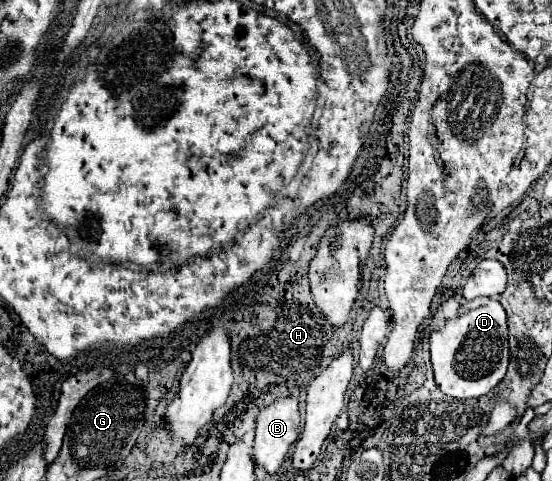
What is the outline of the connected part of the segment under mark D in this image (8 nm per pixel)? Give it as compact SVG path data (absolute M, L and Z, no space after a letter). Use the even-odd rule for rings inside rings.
M477 297L459 307L457 315L437 327L431 337L431 363L437 387L455 399L487 395L507 371L509 329L503 305L489 297Z

